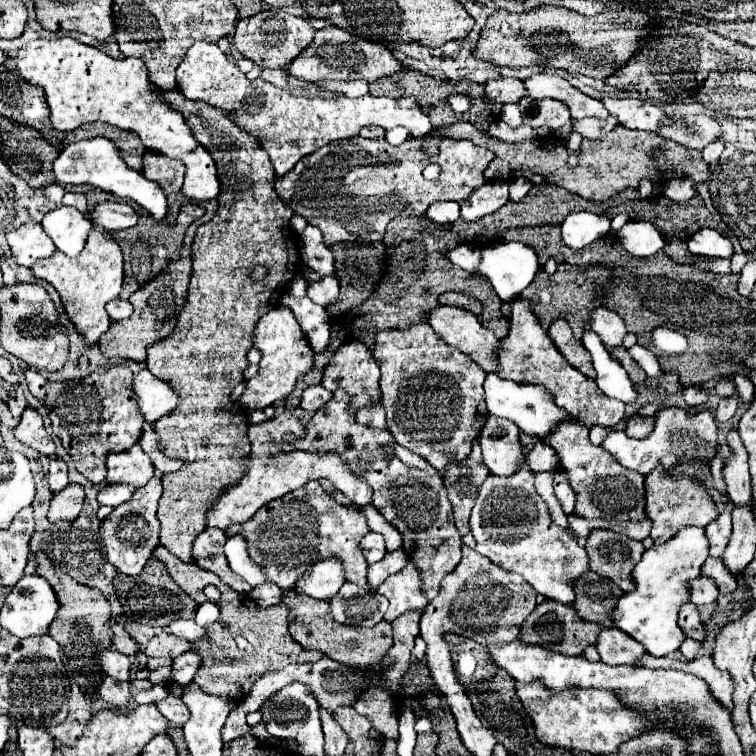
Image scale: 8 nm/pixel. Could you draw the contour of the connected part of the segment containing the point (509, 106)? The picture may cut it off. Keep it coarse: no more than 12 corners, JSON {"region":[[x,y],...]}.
{"region":[[518,103],[502,107],[502,121],[512,127],[522,125]]}

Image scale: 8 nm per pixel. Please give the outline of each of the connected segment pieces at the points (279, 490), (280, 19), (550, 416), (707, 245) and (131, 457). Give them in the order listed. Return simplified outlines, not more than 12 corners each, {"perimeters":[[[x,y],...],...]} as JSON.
{"perimeters":[[[288,409],[248,427],[252,451],[206,523],[228,529],[262,505],[328,479],[354,505],[370,485],[336,451],[310,453]],[[284,9],[236,23],[234,47],[250,61],[284,69],[314,37]],[[486,375],[490,415],[544,441],[574,421],[540,385]],[[700,229],[688,239],[694,255],[730,259],[732,241],[716,229]],[[138,443],[106,457],[108,483],[144,487],[154,465]]]}

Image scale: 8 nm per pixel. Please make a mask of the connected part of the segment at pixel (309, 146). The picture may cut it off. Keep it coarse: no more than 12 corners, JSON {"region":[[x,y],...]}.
{"region":[[194,43],[178,89],[254,135],[276,175],[362,127],[432,131],[392,97],[292,97]]}

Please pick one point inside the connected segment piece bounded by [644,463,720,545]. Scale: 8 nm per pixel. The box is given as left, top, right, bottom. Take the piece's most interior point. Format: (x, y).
(671, 502)

